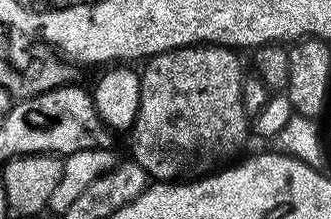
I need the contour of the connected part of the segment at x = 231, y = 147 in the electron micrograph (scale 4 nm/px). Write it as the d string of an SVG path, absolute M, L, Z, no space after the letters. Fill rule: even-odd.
M198 44L154 55L142 69L140 104L129 132L131 158L154 181L204 177L232 163L247 138L249 115L243 108L242 84L245 72L234 49L216 44Z

